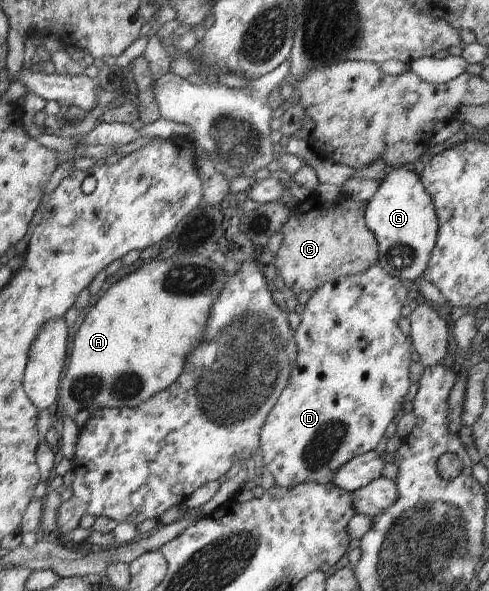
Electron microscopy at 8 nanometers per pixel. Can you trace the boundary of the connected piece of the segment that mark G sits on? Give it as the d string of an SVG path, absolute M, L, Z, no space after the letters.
M397 167L393 169L380 182L377 192L366 204L366 225L376 236L379 245L379 256L376 264L392 277L399 278L402 282L415 284L415 280L422 278L422 274L427 270L431 253L436 245L438 235L438 218L434 209L433 201L429 193L423 188L423 183L414 171Z

